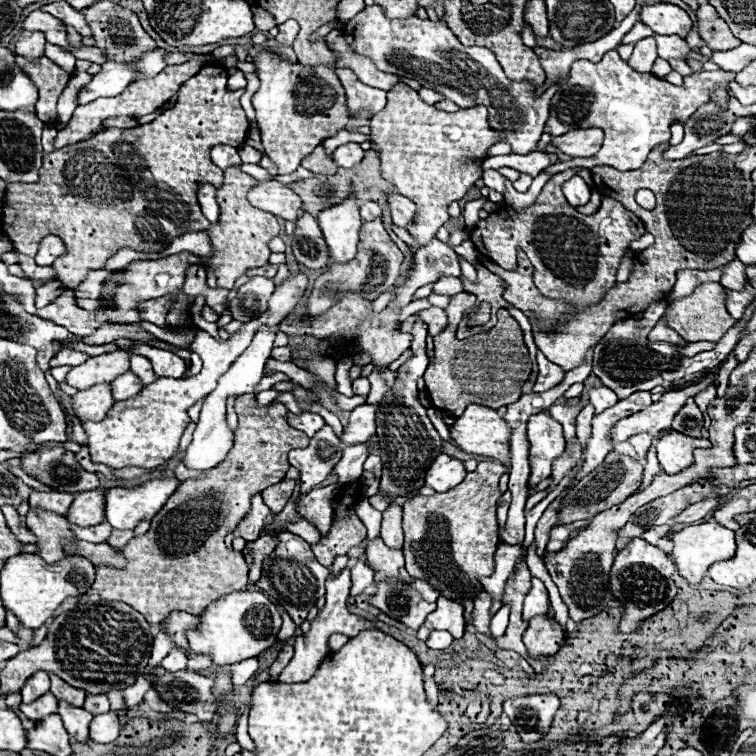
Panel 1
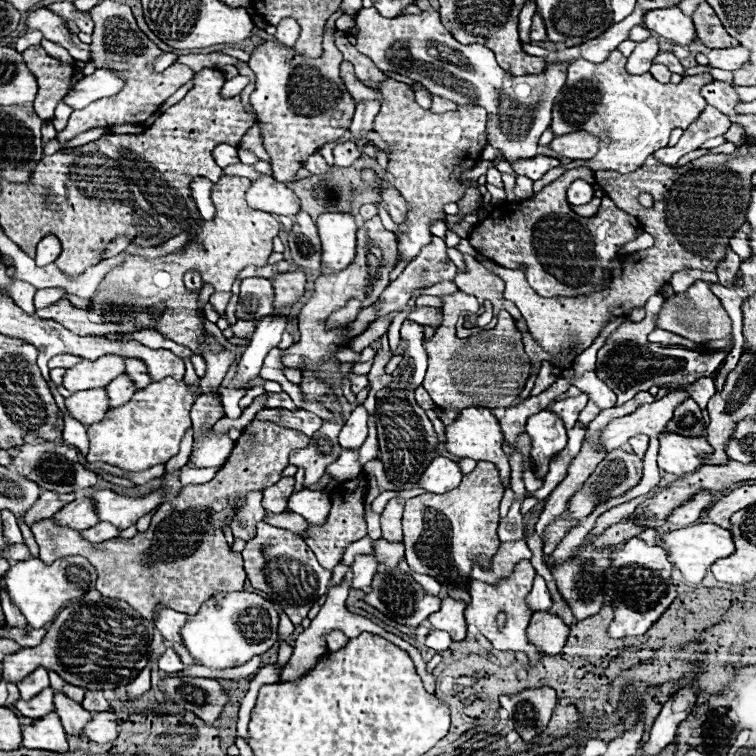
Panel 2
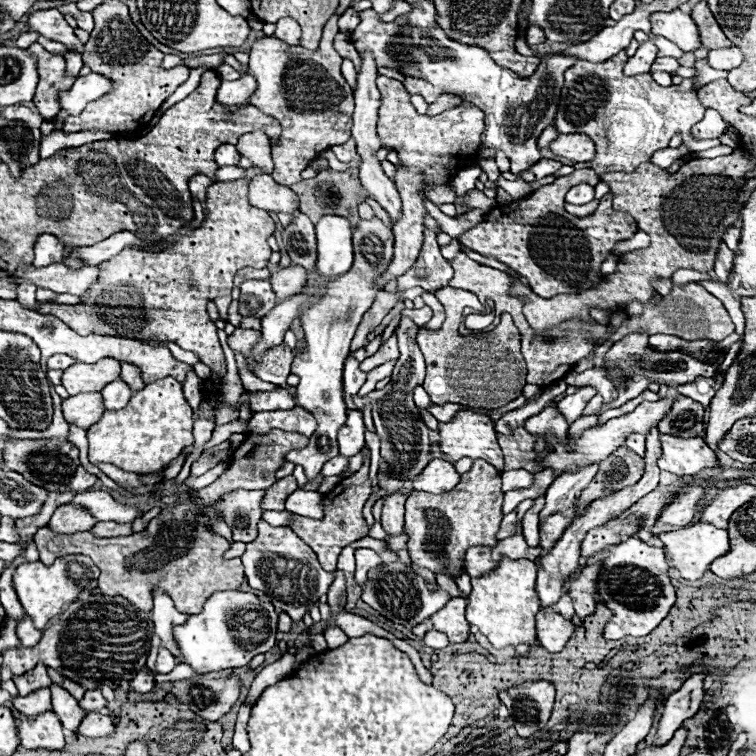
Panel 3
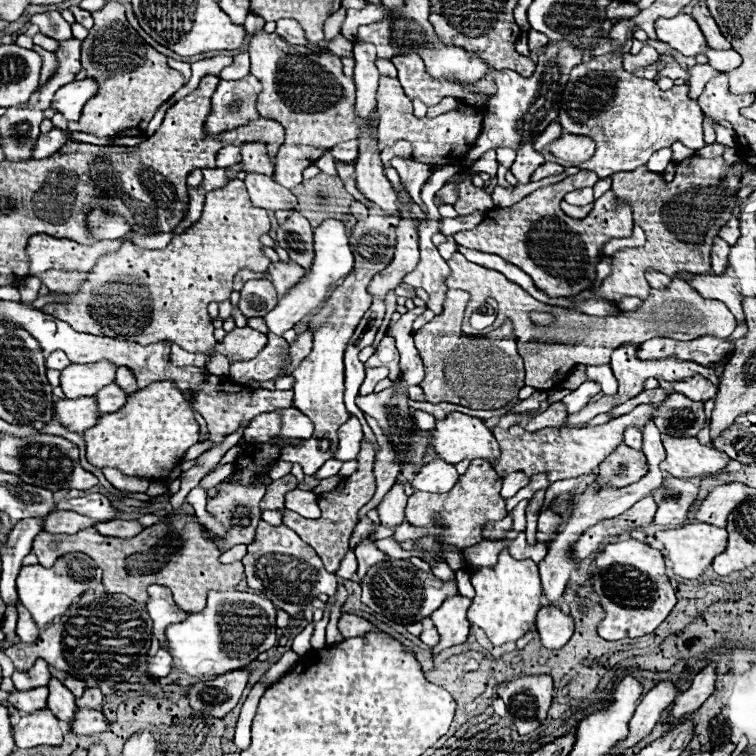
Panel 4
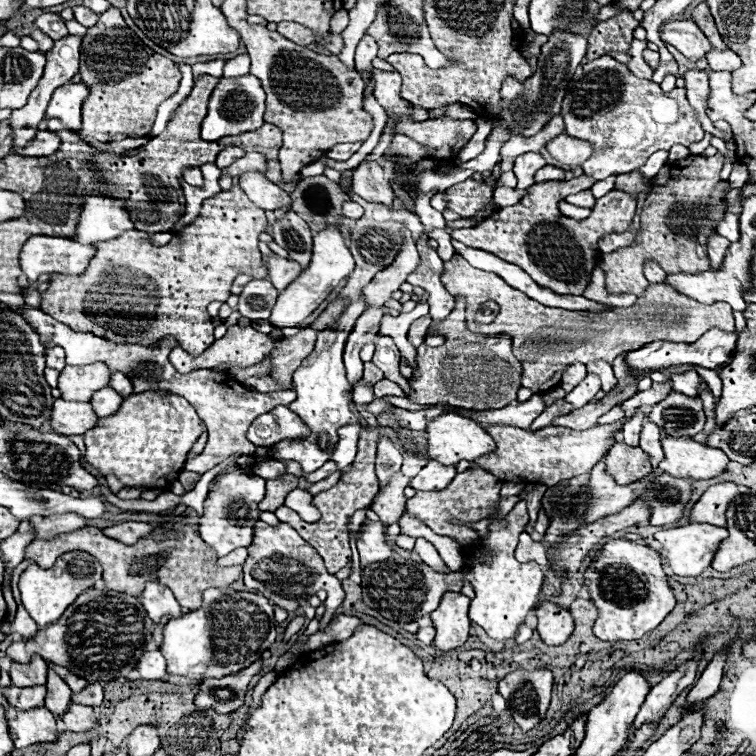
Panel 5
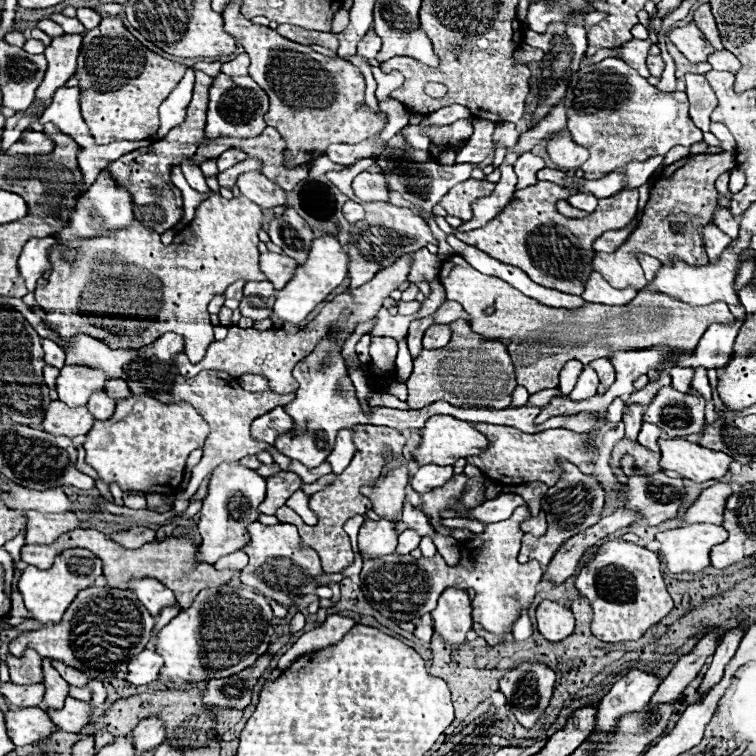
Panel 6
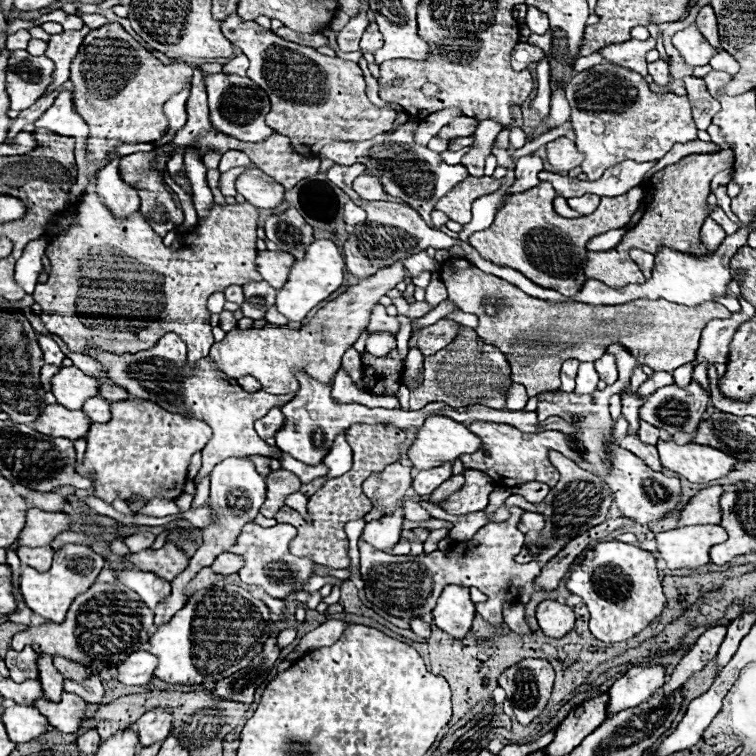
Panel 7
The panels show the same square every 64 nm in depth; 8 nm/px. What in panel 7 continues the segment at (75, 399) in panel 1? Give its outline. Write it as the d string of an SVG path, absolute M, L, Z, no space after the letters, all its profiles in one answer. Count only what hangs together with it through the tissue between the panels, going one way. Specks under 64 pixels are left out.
M50 404L34 422L34 430L54 438L82 438L90 430L90 418L82 410L68 410L62 404Z

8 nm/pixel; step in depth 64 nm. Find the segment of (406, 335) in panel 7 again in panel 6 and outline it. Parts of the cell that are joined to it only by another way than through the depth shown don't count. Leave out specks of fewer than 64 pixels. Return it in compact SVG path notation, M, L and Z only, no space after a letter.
M407 340L398 342L398 352L396 356L396 376L399 382L405 383L413 370L413 360L407 346Z

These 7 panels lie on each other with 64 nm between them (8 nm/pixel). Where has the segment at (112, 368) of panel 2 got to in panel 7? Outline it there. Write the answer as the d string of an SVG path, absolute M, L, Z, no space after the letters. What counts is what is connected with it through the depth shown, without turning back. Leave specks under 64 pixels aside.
M76 366L60 368L60 372L52 378L52 392L58 404L64 404L70 410L80 410L90 396L98 394L98 388L100 382Z

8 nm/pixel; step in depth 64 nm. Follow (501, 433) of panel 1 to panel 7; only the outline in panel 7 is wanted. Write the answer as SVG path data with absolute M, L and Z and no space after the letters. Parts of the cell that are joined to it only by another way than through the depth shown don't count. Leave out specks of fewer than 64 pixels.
M430 416L408 448L408 458L418 470L426 470L438 464L452 464L458 456L478 452L478 448L482 448L482 440L462 422L448 416Z

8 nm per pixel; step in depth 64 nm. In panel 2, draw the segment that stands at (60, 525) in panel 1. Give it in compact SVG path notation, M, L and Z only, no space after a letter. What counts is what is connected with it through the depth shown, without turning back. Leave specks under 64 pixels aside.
M254 418L240 432L232 454L216 476L206 484L184 486L176 498L166 500L152 516L152 524L146 532L130 540L112 538L102 544L92 544L84 540L78 530L60 526L54 518L46 518L30 526L40 548L40 558L52 564L66 556L86 556L98 572L96 590L106 598L128 602L146 620L156 620L158 606L196 614L216 592L238 592L244 588L244 562L242 556L232 552L226 544L224 526L230 526L236 508L244 504L246 492L276 484L282 478L282 470L288 466L290 450L304 448L308 442L310 438L298 430Z

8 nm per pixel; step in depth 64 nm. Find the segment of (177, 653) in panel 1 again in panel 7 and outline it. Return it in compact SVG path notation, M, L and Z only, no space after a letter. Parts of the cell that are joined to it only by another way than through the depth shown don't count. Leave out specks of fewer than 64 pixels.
M146 650L132 652L126 662L122 662L116 670L116 680L128 684L128 686L144 686L154 678L154 668L158 664L158 658Z

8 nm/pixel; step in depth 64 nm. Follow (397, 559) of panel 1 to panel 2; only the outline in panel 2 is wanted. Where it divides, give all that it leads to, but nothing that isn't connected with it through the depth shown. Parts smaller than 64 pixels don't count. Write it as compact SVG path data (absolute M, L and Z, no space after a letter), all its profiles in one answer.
M376 540L374 542L374 558L378 560L378 564L384 570L394 570L398 566L398 562L404 558L404 544L390 544L386 540Z

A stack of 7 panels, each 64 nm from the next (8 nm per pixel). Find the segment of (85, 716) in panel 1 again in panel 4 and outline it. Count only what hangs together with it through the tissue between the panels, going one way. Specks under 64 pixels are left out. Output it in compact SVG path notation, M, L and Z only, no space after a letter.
M50 680L48 684L50 688L50 696L48 696L48 708L54 712L54 716L58 720L62 720L64 724L72 724L74 722L74 714L76 714L76 704L74 704L74 696L72 692L58 680Z

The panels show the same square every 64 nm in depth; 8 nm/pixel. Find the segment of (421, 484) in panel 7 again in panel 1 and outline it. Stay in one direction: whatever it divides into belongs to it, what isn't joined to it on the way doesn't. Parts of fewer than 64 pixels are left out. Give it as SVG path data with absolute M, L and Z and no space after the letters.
M440 454L426 472L426 486L430 486L436 492L446 492L458 486L464 480L464 476L466 468L462 460L452 458L448 454Z

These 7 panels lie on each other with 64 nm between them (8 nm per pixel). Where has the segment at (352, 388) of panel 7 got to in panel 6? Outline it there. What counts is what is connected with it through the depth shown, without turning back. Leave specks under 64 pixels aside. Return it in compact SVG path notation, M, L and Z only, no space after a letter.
M374 394L368 404L374 408L374 406L388 406L388 408L400 408L400 410L408 410L410 406L402 400L398 400L396 396L390 396L390 394Z

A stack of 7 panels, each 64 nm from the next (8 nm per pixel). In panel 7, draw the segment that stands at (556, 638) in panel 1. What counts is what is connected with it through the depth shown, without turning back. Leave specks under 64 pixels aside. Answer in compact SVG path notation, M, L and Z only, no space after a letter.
M544 600L536 610L538 624L542 632L550 638L562 638L574 628L574 612L570 606L556 600Z

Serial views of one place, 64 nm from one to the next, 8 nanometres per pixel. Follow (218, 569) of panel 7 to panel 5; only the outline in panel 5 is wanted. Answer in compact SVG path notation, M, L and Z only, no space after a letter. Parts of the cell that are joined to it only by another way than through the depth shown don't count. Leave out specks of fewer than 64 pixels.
M236 548L228 556L218 558L218 566L238 566L244 564L244 560L246 560L246 548Z

